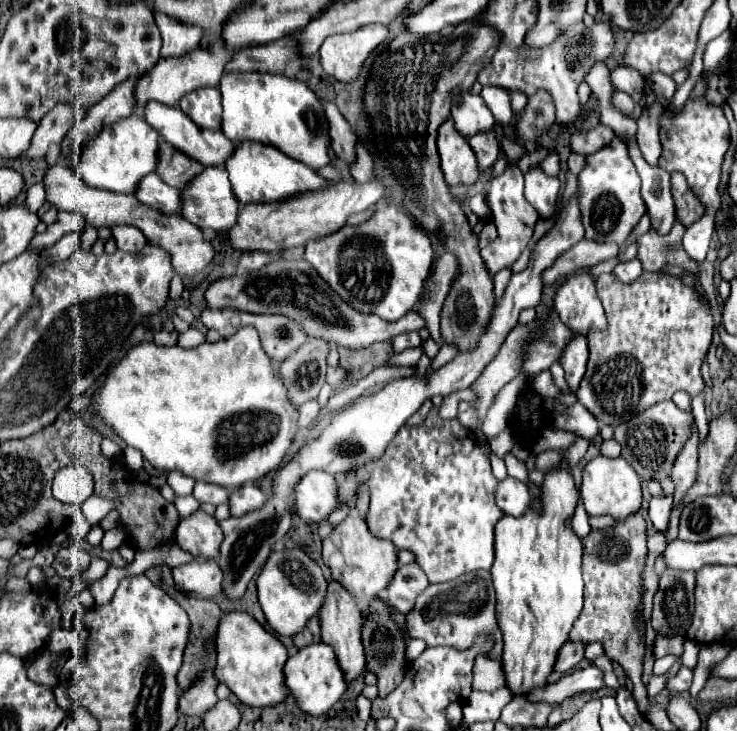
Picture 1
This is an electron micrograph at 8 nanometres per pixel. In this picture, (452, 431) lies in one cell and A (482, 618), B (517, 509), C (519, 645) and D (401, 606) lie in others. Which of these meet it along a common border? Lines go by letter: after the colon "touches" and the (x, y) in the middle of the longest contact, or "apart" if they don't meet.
A: touches (460, 576)
B: touches (494, 498)
C: touches (494, 541)
D: touches (423, 571)

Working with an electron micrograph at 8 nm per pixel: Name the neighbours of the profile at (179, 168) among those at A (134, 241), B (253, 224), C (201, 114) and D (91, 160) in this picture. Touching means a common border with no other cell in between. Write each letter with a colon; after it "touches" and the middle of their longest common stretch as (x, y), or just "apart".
A: apart
B: apart
C: apart
D: touches (158, 155)

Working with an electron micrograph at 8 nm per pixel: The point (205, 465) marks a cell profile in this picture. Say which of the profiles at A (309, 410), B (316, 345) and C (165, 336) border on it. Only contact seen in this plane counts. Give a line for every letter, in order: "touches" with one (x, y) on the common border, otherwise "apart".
A: touches (297, 417)
B: touches (285, 388)
C: touches (162, 344)

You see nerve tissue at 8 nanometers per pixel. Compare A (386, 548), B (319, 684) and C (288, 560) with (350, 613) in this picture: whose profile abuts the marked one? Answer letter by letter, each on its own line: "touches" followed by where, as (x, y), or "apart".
A: touches (346, 589)
B: touches (337, 659)
C: touches (325, 598)

